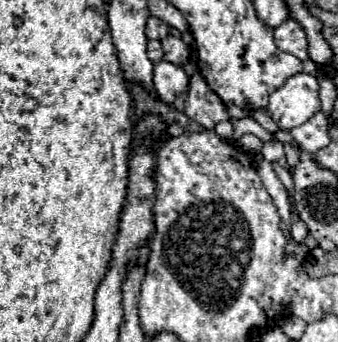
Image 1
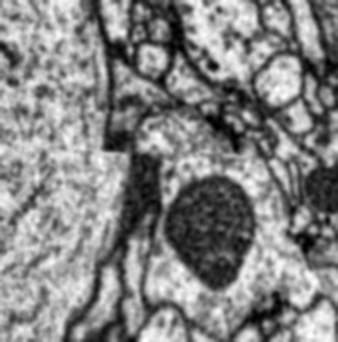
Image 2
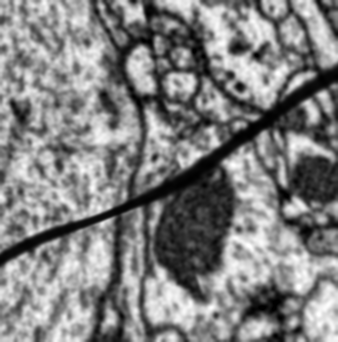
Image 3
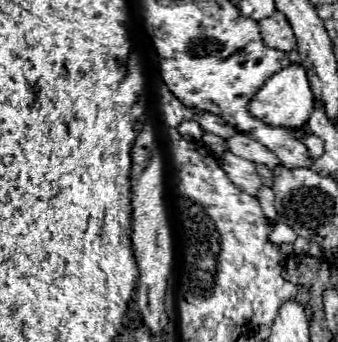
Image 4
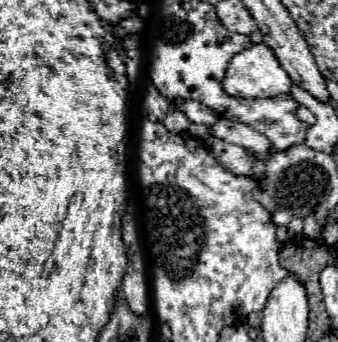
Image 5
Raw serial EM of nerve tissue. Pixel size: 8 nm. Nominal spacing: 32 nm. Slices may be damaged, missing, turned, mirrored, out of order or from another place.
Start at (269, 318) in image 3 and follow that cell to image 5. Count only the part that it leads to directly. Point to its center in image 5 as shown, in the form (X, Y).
(234, 341)

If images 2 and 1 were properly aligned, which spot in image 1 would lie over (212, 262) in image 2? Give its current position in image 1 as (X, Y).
(212, 284)

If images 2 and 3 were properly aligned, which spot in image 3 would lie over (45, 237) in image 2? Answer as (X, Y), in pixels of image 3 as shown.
(37, 266)

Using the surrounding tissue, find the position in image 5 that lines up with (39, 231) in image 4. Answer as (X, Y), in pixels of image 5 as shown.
(26, 229)

